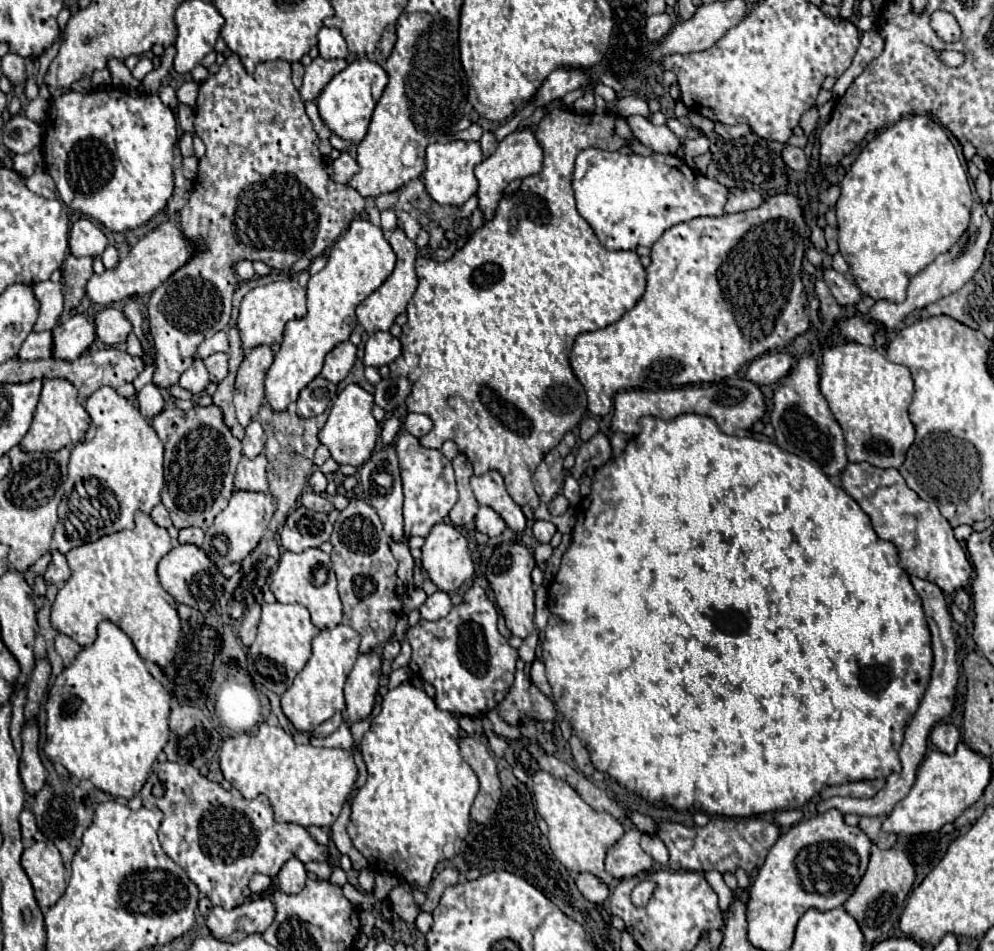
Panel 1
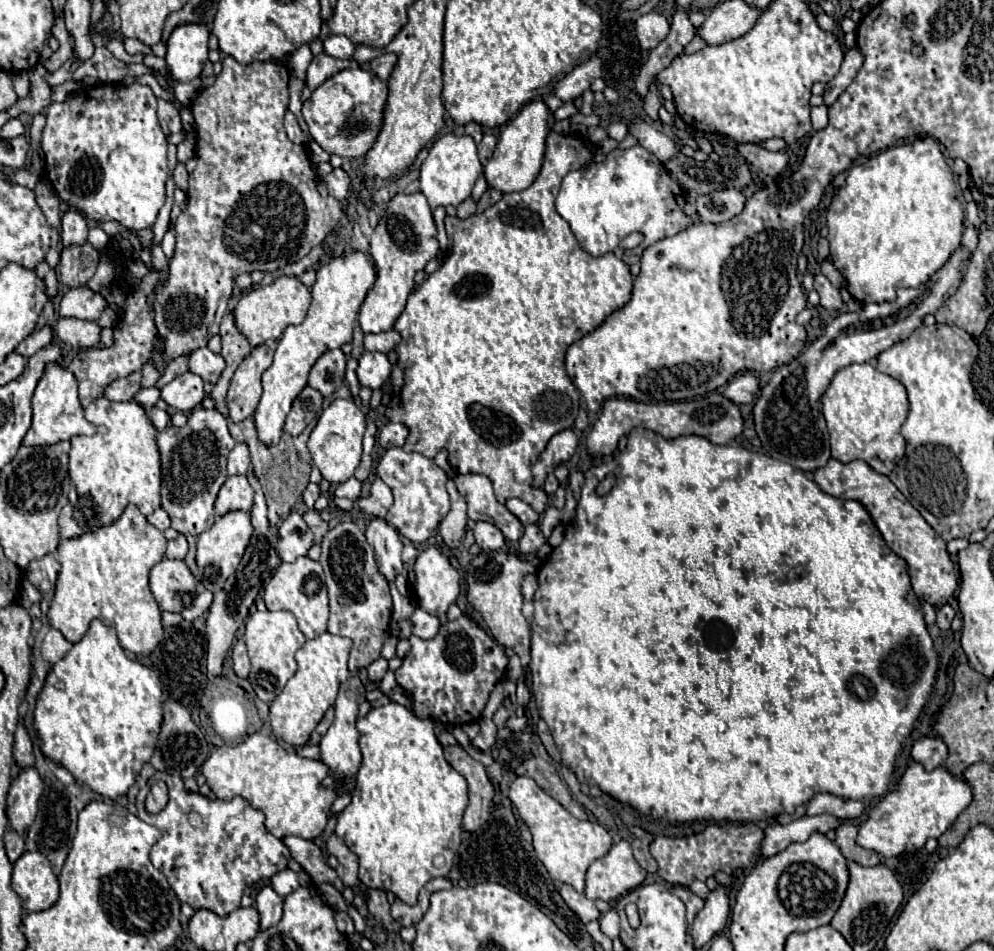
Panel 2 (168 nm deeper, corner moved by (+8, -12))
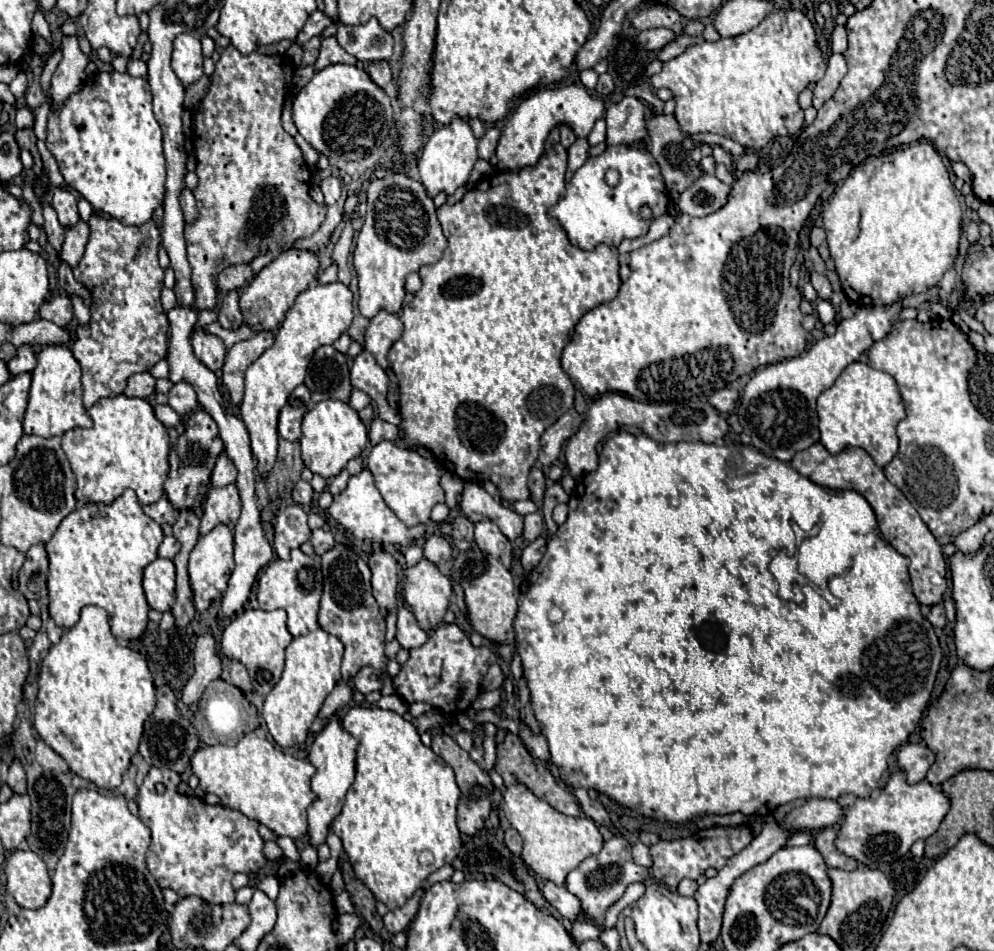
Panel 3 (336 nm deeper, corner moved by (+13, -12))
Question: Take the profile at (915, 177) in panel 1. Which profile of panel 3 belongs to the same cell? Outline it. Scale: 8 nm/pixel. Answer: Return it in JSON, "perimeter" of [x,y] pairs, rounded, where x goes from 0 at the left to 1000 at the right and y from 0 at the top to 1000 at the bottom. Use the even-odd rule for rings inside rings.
{"perimeter":[[[922,149],[887,164],[877,164],[861,175],[827,223],[833,263],[851,311],[861,320],[877,315],[893,322],[907,311],[926,309],[942,301],[948,294],[948,288],[960,280],[964,267],[968,248],[965,207],[948,166],[934,149]]]}

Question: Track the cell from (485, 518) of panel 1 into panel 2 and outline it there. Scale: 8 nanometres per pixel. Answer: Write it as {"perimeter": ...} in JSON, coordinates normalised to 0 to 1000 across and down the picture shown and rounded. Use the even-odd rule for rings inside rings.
{"perimeter":[[[480,549],[476,559],[478,559],[478,570],[486,578],[502,578],[508,572],[504,557],[494,549]]]}

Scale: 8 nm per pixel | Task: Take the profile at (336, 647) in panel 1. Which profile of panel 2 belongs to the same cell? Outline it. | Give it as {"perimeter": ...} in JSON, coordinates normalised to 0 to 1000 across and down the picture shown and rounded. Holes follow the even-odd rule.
{"perimeter":[[[325,665],[319,671],[309,673],[297,688],[299,694],[299,707],[289,717],[285,728],[273,738],[271,757],[275,772],[279,776],[285,776],[293,784],[307,784],[311,780],[313,770],[325,755],[331,742],[335,742],[343,717],[351,713],[349,705],[349,692],[353,683],[353,673],[345,669],[335,669],[331,665]]]}

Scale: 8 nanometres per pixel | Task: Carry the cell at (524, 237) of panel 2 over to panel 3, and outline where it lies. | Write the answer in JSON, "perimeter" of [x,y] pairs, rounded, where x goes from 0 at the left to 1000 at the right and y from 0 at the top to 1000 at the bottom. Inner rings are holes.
{"perimeter":[[[557,151],[543,166],[543,170],[539,175],[527,177],[521,183],[499,181],[499,183],[491,185],[489,189],[481,191],[479,198],[469,202],[461,215],[457,215],[457,217],[447,215],[445,219],[441,219],[441,231],[445,233],[445,242],[447,242],[447,248],[451,250],[451,259],[447,263],[447,269],[439,278],[423,282],[425,303],[419,307],[414,320],[404,324],[402,336],[406,336],[406,351],[402,353],[402,358],[398,358],[394,362],[394,366],[390,370],[392,385],[402,402],[400,433],[404,440],[404,444],[402,444],[404,458],[398,463],[398,469],[402,469],[406,473],[423,471],[423,469],[431,471],[441,484],[447,486],[447,490],[451,490],[453,496],[457,496],[465,505],[469,505],[469,507],[493,505],[503,515],[505,526],[533,526],[535,524],[533,515],[531,515],[531,498],[533,498],[533,492],[537,490],[541,473],[543,473],[543,458],[567,433],[571,433],[577,423],[577,404],[569,395],[569,391],[563,387],[565,366],[571,362],[581,336],[596,324],[618,315],[624,305],[622,266],[612,261],[610,257],[600,259],[596,265],[590,265],[584,261],[577,263],[571,254],[569,244],[557,231],[553,231],[549,225],[551,219],[555,215],[559,215],[559,210],[563,210],[563,206],[567,204],[569,179],[571,179],[571,160],[565,151]]]}

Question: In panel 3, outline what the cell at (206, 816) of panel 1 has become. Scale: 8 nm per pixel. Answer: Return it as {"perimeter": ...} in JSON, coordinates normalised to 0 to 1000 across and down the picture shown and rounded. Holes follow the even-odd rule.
{"perimeter":[[[151,808],[145,824],[137,835],[137,843],[141,850],[141,862],[153,873],[153,887],[149,892],[149,915],[157,921],[163,934],[175,936],[181,944],[199,942],[209,951],[233,951],[237,944],[237,936],[233,934],[233,923],[239,917],[254,919],[260,917],[270,904],[266,900],[266,883],[260,877],[260,864],[245,858],[243,854],[229,850],[225,845],[207,845],[197,837],[185,837],[179,833],[179,814],[165,808]],[[163,822],[167,826],[165,835],[157,835],[155,824]]]}

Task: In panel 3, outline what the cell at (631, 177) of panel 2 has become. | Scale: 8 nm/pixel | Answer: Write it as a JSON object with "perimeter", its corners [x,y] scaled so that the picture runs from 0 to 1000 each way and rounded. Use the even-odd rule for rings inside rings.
{"perimeter":[[[630,151],[612,154],[604,164],[592,166],[592,170],[577,181],[575,189],[569,193],[569,204],[551,221],[571,246],[571,252],[586,261],[598,263],[602,257],[622,261],[628,250],[644,250],[652,246],[654,233],[642,229],[642,219],[652,215],[658,223],[658,229],[664,229],[672,223],[672,200],[666,191],[664,177],[658,170],[652,158],[638,158]],[[618,177],[624,181],[624,193],[614,198],[608,191],[608,181]]]}

